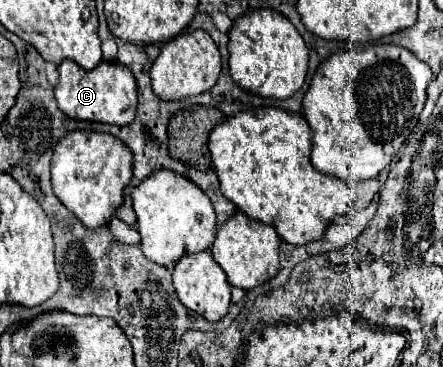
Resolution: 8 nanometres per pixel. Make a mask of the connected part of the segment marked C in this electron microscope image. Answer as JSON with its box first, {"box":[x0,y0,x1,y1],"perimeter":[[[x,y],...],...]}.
{"box":[54,60,136,124],"perimeter":[[[72,60],[58,66],[60,80],[54,88],[60,110],[72,120],[102,122],[102,124],[130,124],[136,116],[136,80],[130,68],[116,62],[102,62],[94,70],[84,70]]]}

